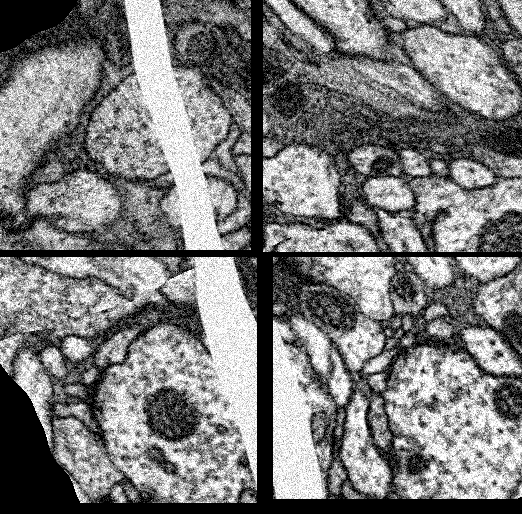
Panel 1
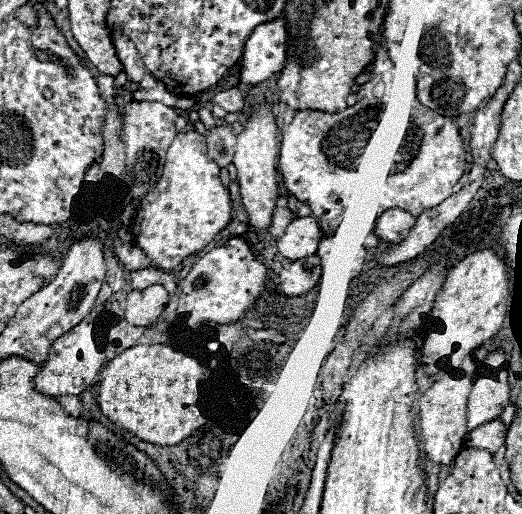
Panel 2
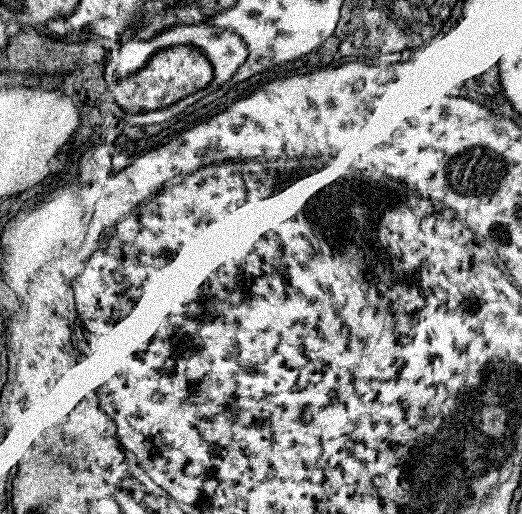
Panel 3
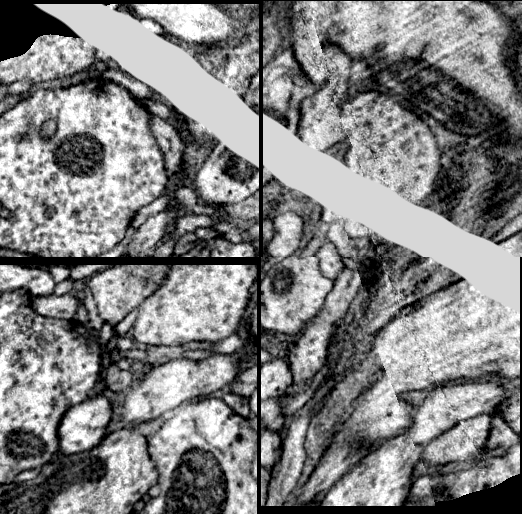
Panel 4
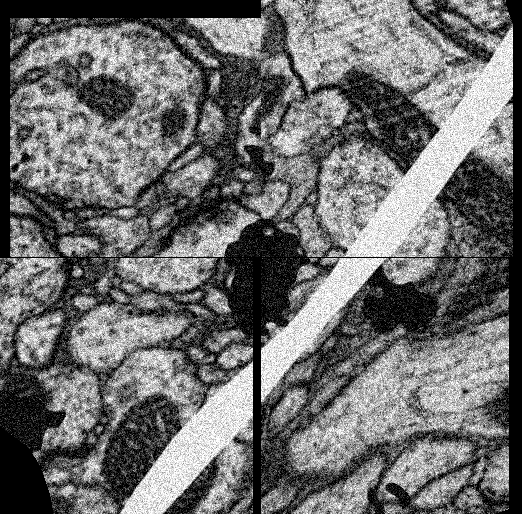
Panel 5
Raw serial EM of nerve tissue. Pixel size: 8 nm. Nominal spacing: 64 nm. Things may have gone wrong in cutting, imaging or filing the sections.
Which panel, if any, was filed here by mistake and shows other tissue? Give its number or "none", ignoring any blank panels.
3

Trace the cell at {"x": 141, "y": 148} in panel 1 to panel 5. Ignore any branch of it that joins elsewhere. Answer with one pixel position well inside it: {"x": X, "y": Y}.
{"x": 367, "y": 204}

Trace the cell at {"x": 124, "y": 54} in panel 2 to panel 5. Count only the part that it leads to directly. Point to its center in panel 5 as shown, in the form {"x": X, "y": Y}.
{"x": 72, "y": 246}

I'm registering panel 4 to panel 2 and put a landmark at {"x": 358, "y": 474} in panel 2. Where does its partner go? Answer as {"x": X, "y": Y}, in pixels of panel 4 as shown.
{"x": 479, "y": 313}

